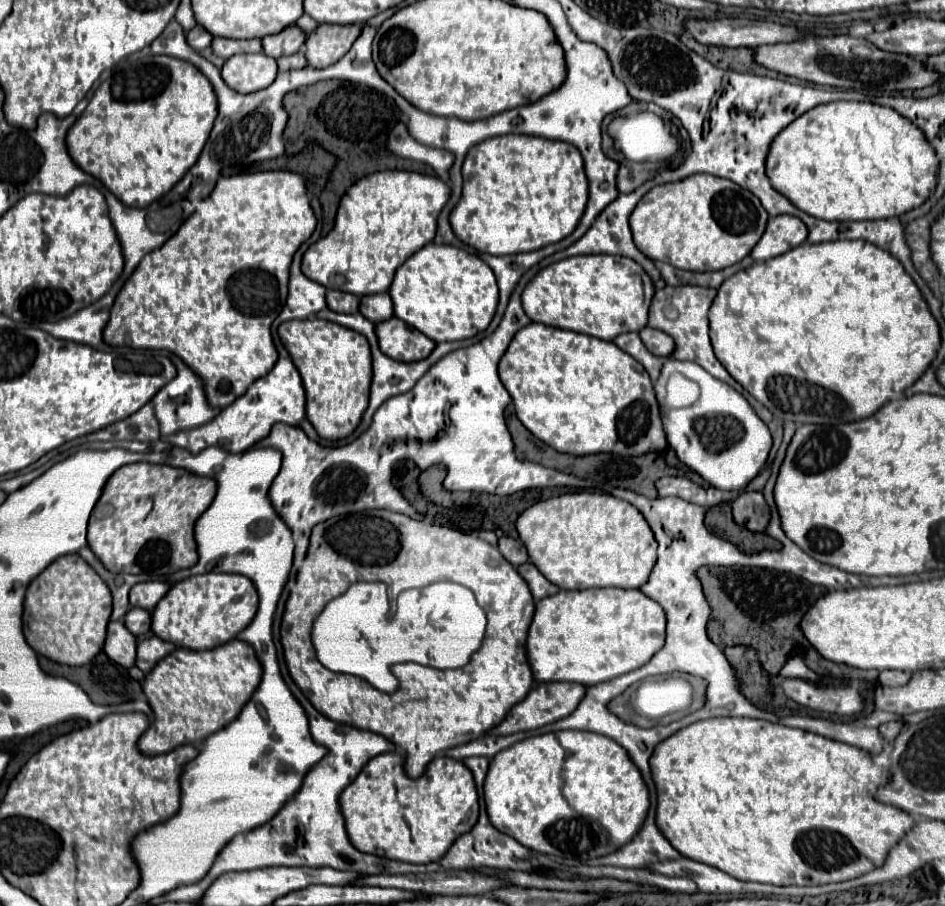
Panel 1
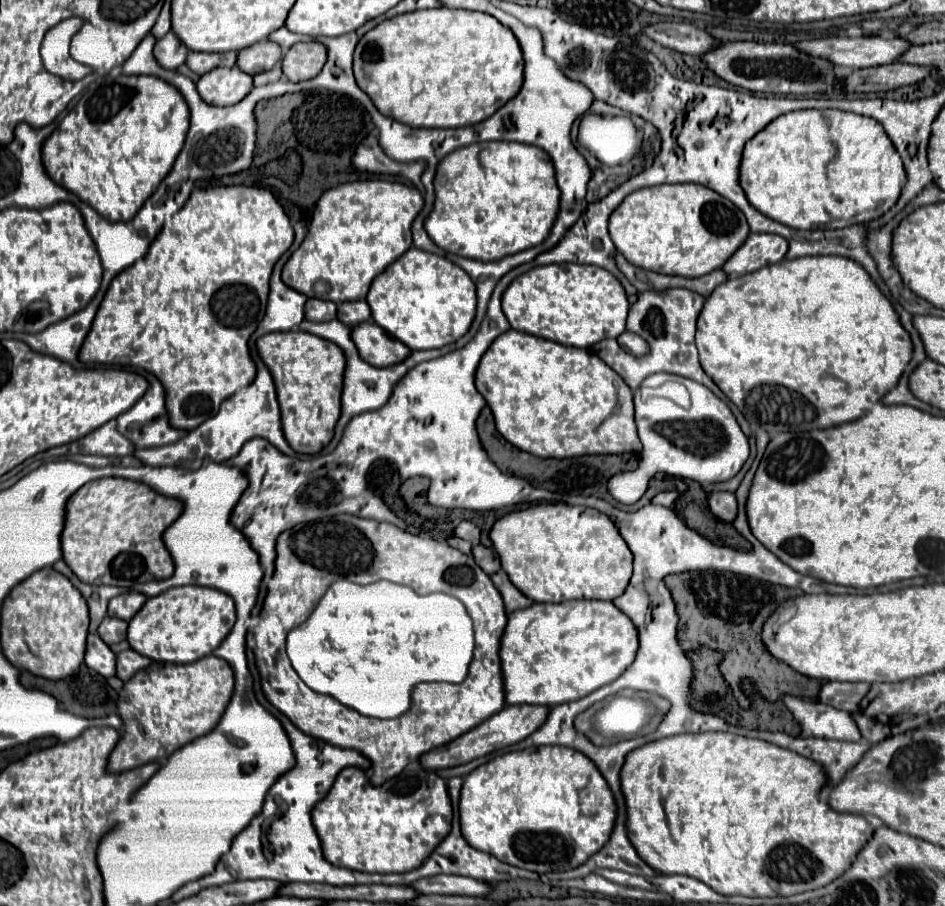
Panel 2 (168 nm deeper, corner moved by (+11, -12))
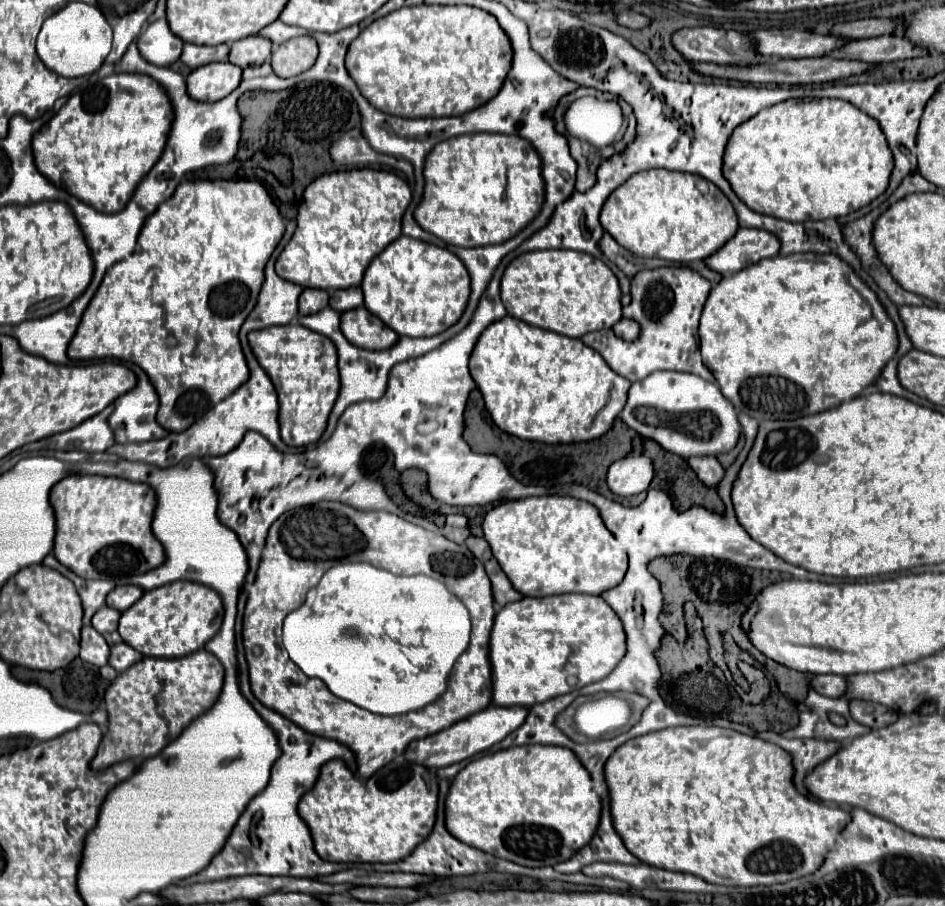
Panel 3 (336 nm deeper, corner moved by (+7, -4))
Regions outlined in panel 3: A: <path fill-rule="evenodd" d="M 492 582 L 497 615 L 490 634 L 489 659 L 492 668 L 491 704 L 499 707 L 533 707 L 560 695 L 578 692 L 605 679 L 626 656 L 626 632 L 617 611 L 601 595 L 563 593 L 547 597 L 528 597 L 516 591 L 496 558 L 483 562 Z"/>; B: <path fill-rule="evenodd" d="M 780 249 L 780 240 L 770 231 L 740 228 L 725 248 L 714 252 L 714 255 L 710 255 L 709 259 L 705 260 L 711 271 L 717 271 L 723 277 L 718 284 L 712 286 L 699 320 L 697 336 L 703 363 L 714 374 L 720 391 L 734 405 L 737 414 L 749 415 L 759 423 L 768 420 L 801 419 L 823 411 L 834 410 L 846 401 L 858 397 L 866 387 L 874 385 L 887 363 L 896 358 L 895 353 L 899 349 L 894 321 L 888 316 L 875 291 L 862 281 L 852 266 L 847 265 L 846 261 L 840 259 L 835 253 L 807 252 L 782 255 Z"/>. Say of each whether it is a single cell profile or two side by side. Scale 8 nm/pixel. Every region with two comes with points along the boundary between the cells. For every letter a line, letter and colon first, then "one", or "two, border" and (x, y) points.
A: two, border (523, 597), (508, 602), (497, 610)
B: two, border (779, 254), (758, 260), (723, 276)

